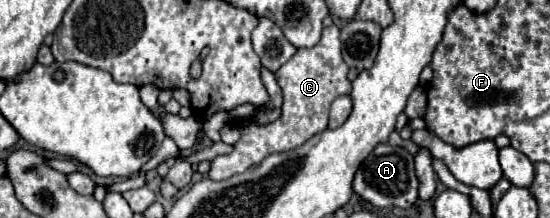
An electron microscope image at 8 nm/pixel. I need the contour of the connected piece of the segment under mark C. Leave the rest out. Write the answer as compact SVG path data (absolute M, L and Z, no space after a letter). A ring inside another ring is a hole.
M329 26L323 30L323 36L317 46L313 48L299 48L297 54L283 64L283 68L277 70L275 78L283 90L283 116L269 126L247 126L243 128L243 134L239 142L235 144L235 150L227 156L217 156L211 162L209 178L211 180L225 180L233 174L245 172L247 168L263 162L273 152L285 152L291 148L301 146L311 136L323 132L327 128L327 116L329 106L337 96L351 92L351 82L347 80L347 64L341 58L341 40L339 40L339 28Z

